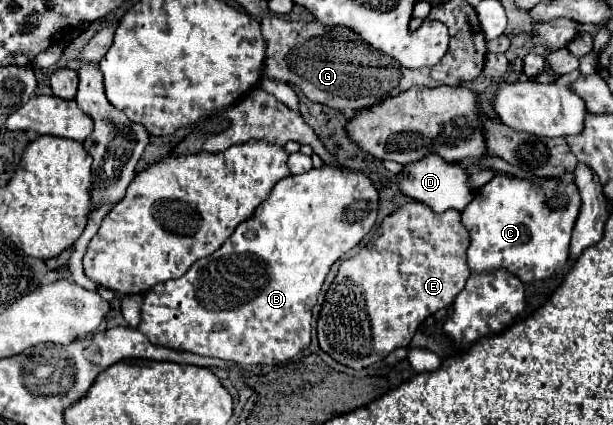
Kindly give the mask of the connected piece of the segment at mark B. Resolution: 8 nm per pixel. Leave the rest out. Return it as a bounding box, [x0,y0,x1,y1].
[137,165,379,365]

